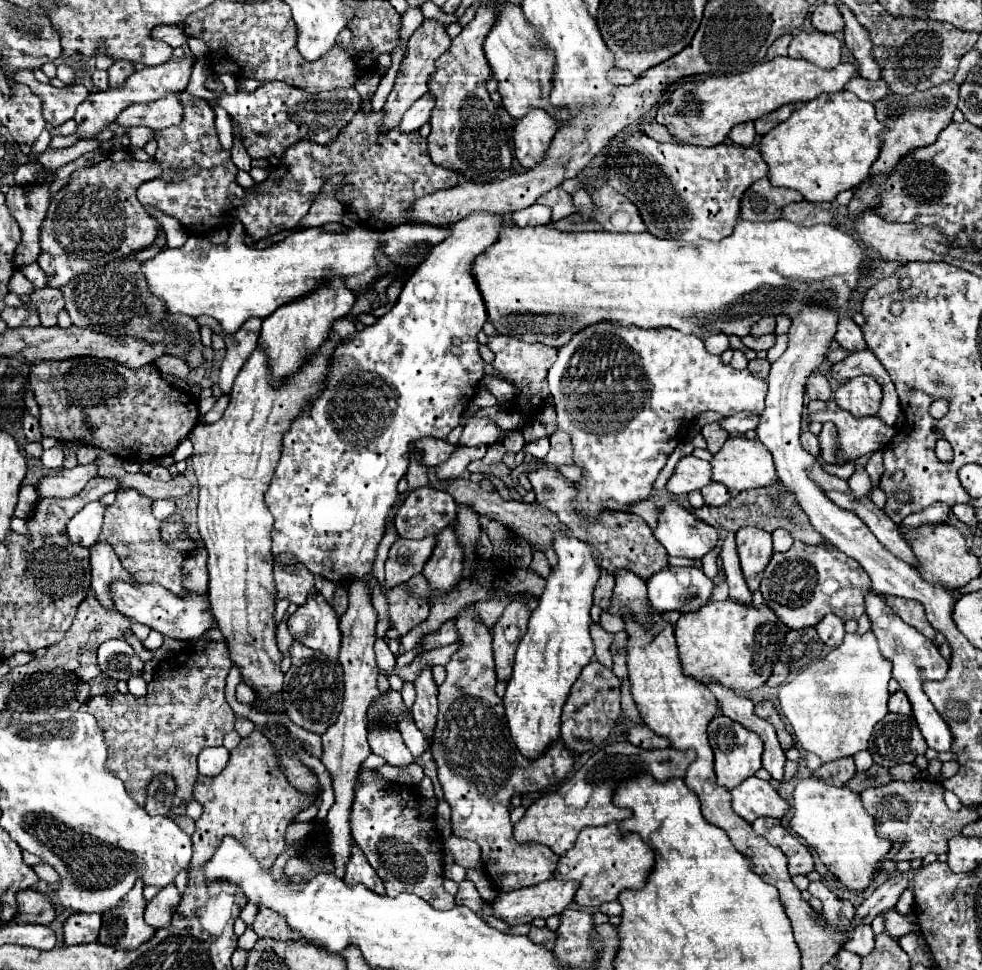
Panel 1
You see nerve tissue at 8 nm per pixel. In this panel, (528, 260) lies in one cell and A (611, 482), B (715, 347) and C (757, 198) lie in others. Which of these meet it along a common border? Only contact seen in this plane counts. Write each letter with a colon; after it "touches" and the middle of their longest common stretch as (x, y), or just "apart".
A: touches (633, 326)
B: touches (716, 333)
C: touches (759, 220)

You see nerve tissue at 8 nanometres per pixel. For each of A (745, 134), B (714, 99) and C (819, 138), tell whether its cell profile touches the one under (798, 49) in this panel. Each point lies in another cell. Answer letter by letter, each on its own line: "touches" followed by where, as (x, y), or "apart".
A: apart
B: touches (815, 64)
C: apart

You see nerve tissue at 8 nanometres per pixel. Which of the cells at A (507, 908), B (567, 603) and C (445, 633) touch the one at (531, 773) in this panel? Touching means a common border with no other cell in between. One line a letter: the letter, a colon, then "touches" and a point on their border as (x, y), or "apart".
A: touches (526, 886)
B: touches (514, 741)
C: touches (457, 629)

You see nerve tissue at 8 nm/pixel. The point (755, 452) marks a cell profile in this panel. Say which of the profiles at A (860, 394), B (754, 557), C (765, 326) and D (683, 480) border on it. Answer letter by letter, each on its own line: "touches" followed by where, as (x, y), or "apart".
A: apart
B: apart
C: apart
D: touches (710, 471)

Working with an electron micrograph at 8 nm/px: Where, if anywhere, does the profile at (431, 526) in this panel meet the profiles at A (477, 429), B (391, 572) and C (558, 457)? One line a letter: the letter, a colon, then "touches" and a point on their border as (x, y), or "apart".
A: apart
B: touches (415, 539)
C: apart

